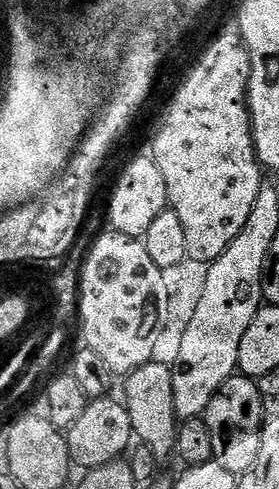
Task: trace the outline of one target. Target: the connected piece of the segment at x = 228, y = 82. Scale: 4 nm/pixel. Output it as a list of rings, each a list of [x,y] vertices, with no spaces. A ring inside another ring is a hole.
[[[235,30],[220,35],[204,51],[196,68],[184,79],[176,91],[168,116],[152,143],[151,158],[155,159],[162,177],[166,180],[169,208],[178,213],[182,229],[186,232],[186,249],[191,262],[211,265],[246,229],[250,209],[258,201],[258,189],[262,182],[262,168],[256,157],[252,140],[252,117],[248,114],[248,78],[252,72],[248,48],[244,46]]]

